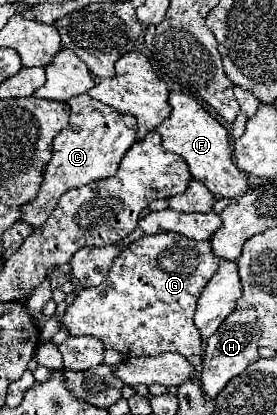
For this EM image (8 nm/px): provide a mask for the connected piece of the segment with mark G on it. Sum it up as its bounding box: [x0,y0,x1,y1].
[62,233,218,381]

